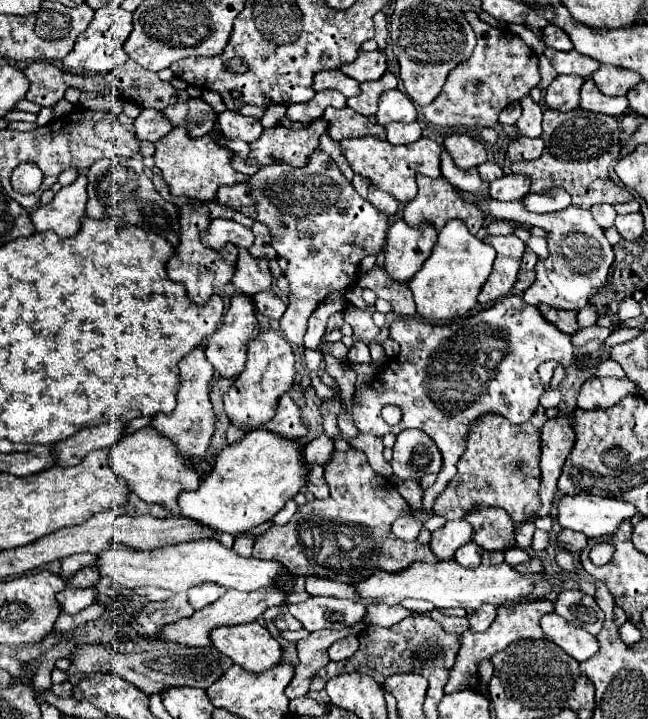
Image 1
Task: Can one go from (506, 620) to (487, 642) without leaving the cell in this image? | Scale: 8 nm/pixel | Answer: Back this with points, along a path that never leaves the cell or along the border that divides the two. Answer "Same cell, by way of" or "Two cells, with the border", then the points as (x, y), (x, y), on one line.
Same cell, by way of (501, 635)

